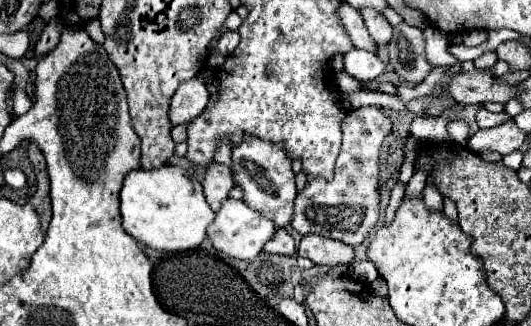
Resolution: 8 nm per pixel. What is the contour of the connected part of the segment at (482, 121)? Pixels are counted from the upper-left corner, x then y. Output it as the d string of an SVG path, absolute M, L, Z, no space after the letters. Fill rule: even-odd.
M481 108L481 110L477 112L477 124L479 124L479 128L491 128L491 126L503 124L503 122L507 122L507 120L509 120L509 118L507 118L505 112L493 114L493 112L485 110L485 108Z

